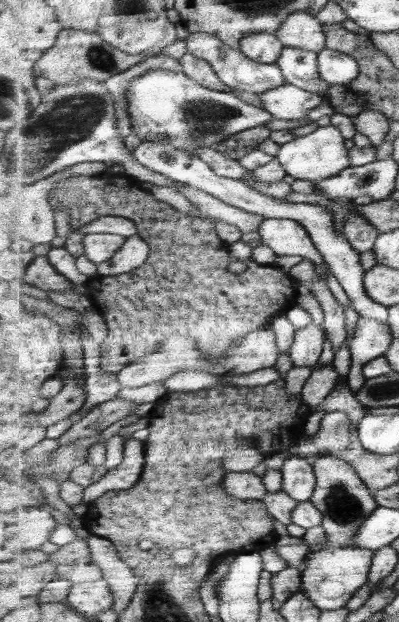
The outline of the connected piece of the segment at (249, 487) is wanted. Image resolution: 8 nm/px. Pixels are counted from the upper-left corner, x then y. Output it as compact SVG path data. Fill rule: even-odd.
M228 472L227 489L232 496L242 501L264 501L270 491L264 478L250 472Z

